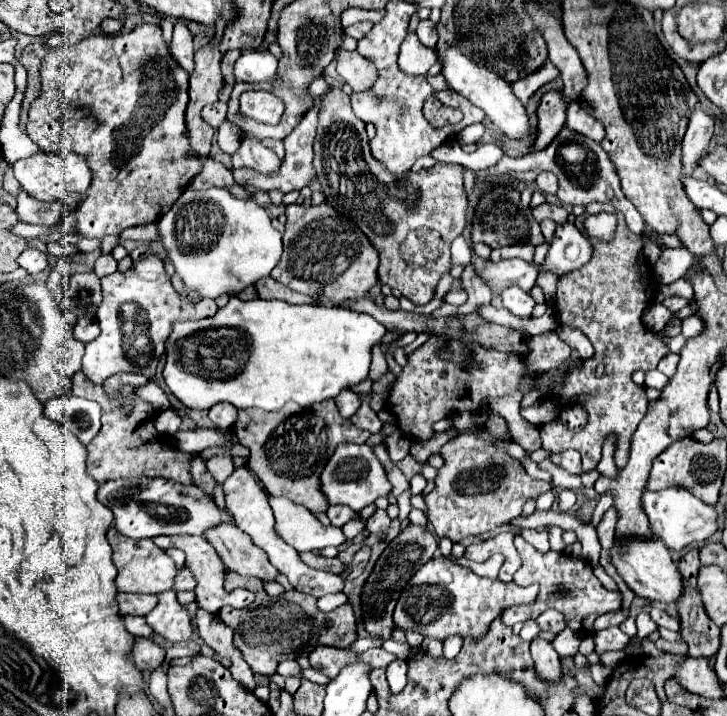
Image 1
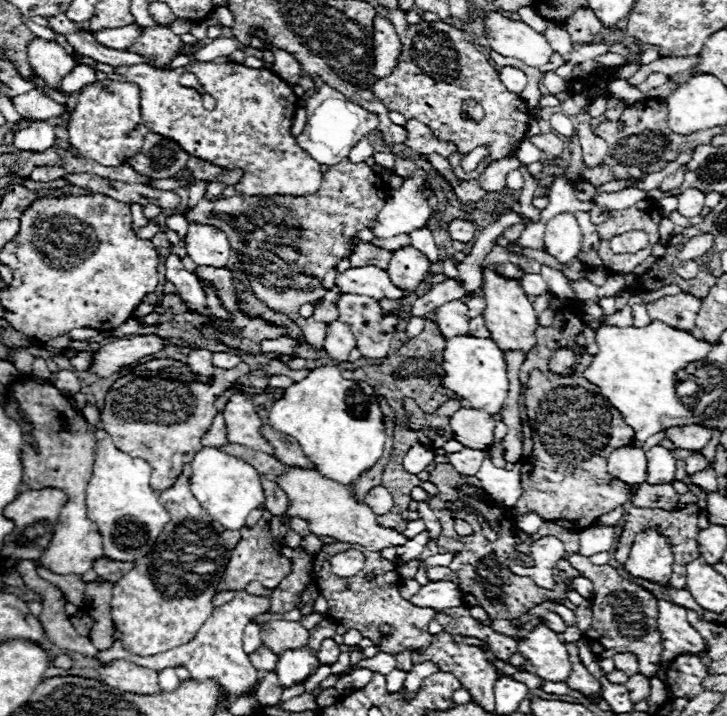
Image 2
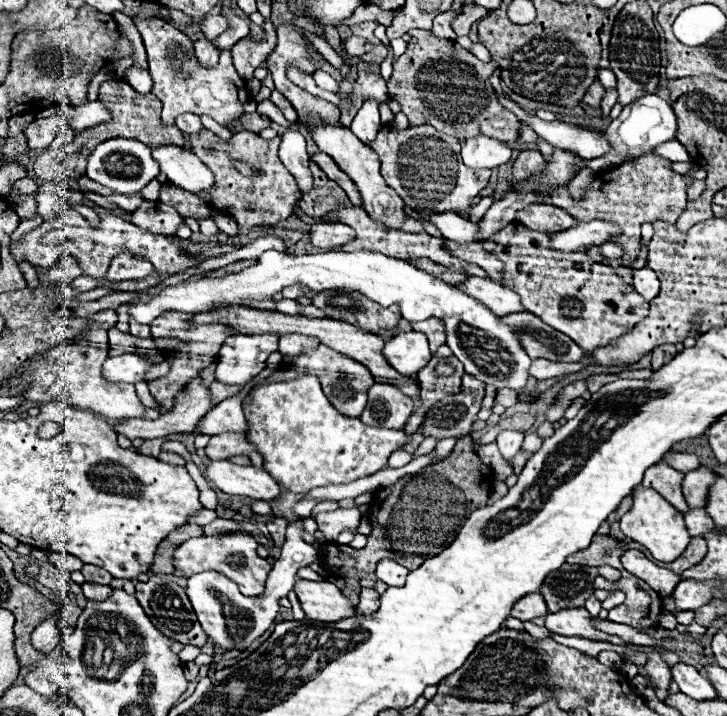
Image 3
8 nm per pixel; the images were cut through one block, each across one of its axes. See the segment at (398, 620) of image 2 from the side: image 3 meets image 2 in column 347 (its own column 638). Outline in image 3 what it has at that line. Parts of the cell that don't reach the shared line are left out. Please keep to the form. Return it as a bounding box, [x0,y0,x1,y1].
[566,534,662,628]

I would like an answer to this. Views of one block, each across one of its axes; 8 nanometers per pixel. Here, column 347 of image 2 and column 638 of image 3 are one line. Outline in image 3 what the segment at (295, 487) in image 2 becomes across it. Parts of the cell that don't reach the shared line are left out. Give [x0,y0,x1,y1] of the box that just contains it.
[620,486,690,562]

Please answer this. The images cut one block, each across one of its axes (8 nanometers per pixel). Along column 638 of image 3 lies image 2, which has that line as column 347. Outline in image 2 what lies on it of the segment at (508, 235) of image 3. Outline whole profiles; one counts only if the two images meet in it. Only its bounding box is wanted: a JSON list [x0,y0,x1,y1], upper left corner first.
[338,294,398,358]

